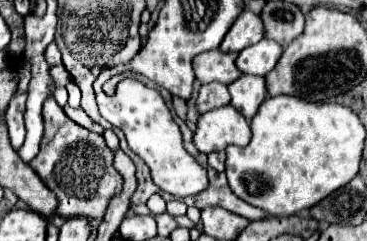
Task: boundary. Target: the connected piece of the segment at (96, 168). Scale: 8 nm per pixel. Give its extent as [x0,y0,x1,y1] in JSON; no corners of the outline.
[30,95,122,219]

